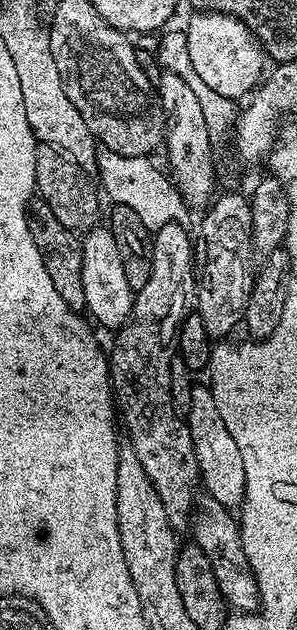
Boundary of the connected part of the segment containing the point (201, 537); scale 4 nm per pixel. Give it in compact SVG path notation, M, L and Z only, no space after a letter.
M208 497L202 498L196 504L191 516L192 531L192 542L197 544L211 563L211 573L215 573L215 581L226 604L237 613L256 612L261 605L261 594L251 565L243 553L241 525L235 518L234 512L230 508L219 505L219 501Z

